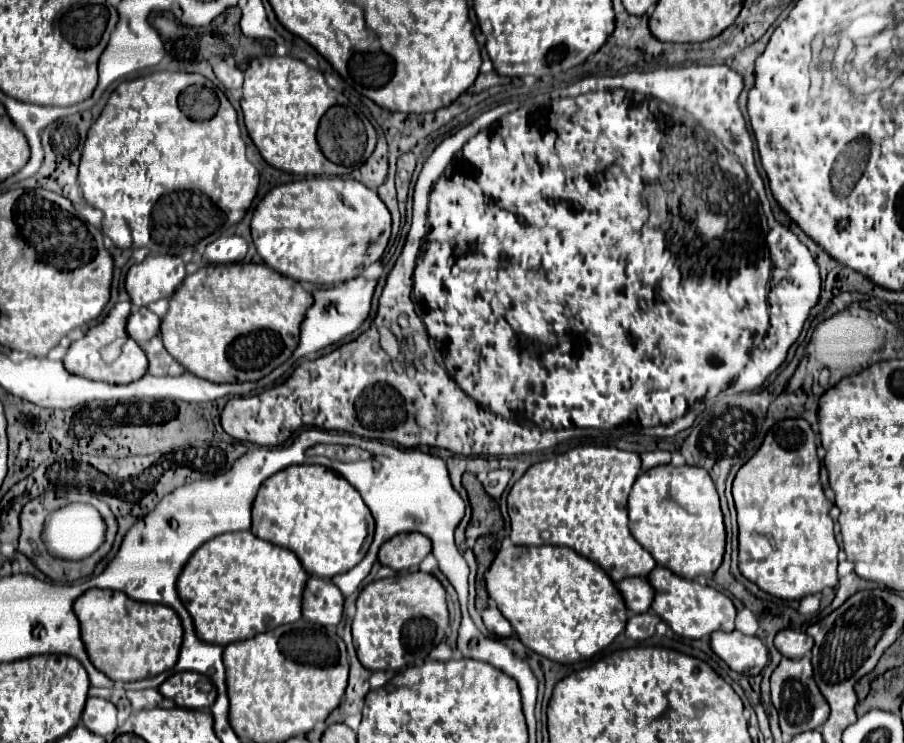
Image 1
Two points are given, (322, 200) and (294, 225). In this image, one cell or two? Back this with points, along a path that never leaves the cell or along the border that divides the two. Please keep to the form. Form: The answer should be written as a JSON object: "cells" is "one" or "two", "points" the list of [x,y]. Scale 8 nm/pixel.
{"cells":"one","points":[[326,209],[322,223],[296,219]]}

